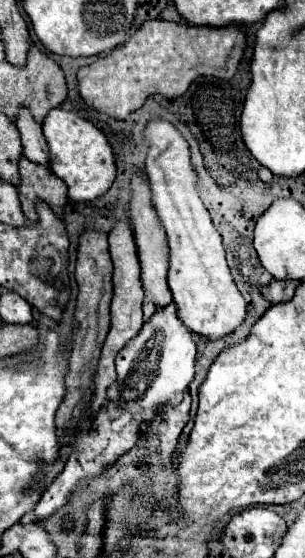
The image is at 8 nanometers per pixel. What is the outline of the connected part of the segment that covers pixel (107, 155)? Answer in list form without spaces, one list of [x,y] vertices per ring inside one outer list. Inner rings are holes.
[[[60,107],[52,109],[44,119],[44,137],[48,141],[50,153],[50,169],[68,185],[68,199],[78,201],[92,201],[106,193],[116,177],[116,165],[112,149],[102,131],[98,131],[90,121],[82,119],[76,113],[64,111]]]

